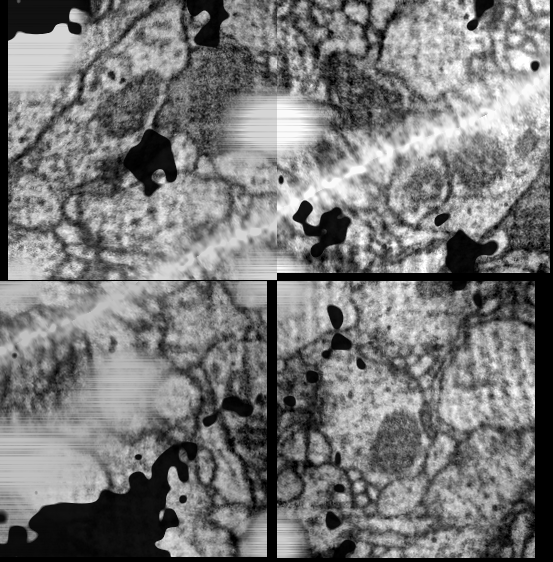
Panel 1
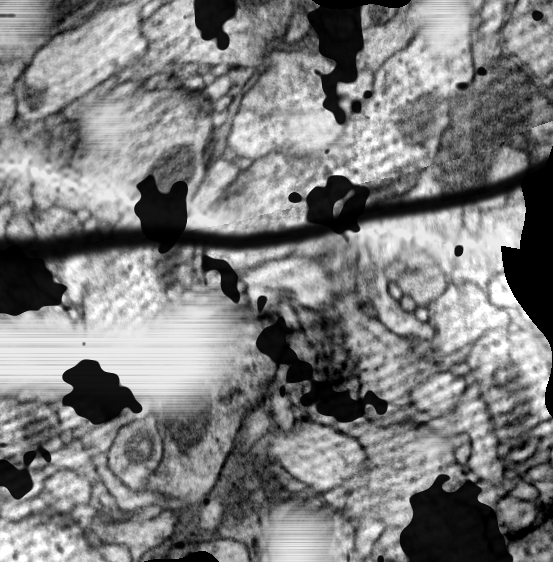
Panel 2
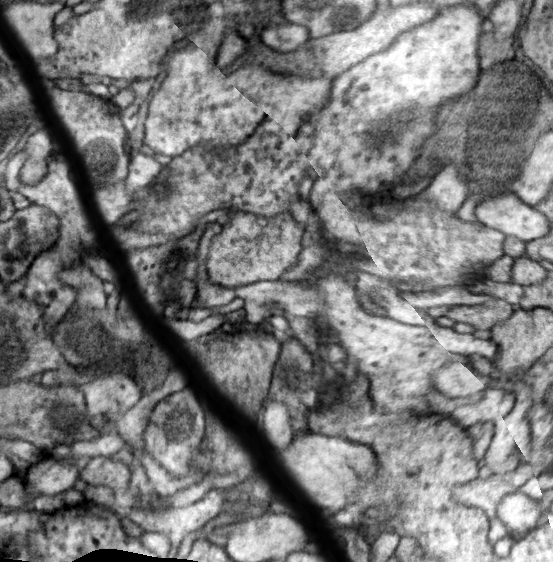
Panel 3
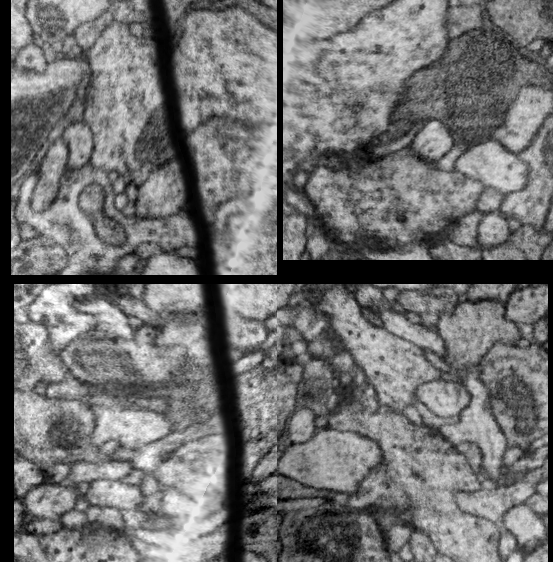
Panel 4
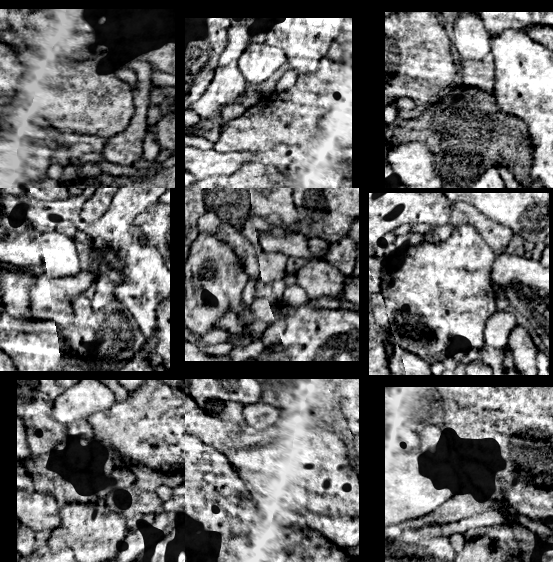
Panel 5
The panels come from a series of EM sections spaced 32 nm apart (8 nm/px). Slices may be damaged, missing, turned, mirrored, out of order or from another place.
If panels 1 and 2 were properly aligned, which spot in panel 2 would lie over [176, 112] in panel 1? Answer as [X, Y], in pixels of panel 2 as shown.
[458, 142]

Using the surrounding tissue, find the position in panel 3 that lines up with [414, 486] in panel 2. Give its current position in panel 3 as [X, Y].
[427, 493]

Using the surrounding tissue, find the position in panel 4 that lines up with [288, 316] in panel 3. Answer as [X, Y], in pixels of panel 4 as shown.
[306, 338]

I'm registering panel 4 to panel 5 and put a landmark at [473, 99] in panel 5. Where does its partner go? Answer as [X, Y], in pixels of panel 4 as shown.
[470, 41]

